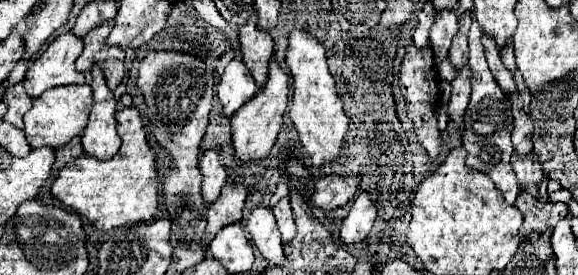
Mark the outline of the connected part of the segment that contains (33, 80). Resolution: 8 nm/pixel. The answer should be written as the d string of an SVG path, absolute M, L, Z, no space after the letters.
M72 31L62 33L56 37L46 51L30 65L24 87L26 93L34 99L42 95L46 89L58 87L58 85L82 85L86 83L86 75L76 71L74 61L82 53L82 39L76 37Z

